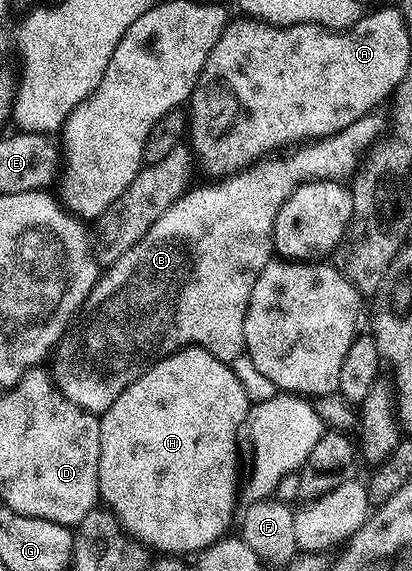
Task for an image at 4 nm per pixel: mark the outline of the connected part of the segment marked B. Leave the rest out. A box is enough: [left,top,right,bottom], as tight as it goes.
[54,111,386,415]

